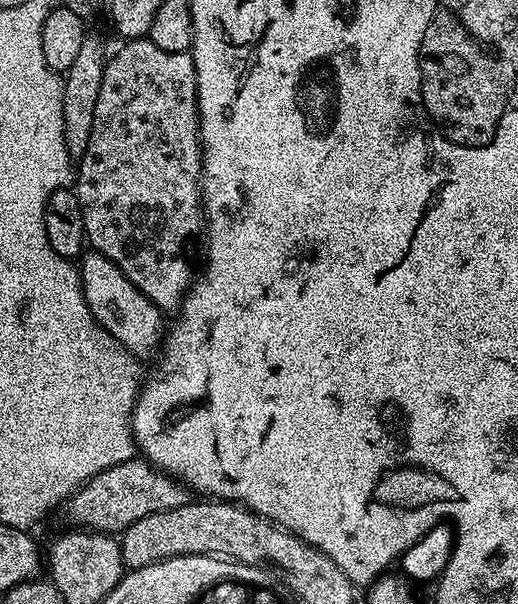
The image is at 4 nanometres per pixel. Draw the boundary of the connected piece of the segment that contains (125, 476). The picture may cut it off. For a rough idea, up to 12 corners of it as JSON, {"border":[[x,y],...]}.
{"border":[[140,457],[64,500],[73,528],[123,533],[189,502],[179,479]]}

